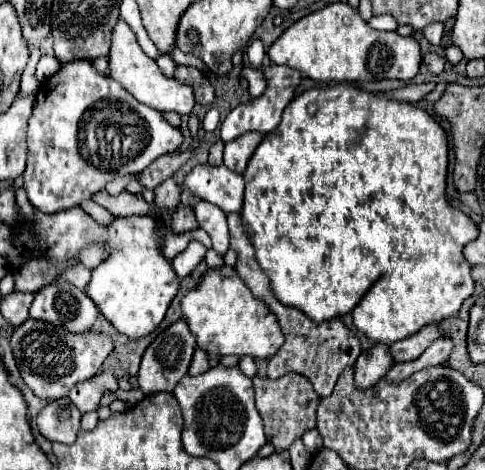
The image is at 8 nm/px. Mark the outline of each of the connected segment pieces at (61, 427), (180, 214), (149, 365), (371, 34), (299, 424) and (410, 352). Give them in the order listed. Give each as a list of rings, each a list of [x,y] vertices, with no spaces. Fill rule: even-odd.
[[[66,398],[50,400],[38,414],[38,430],[40,434],[50,442],[60,444],[72,444],[76,440],[76,434],[80,430],[80,410],[74,406],[74,402]]]
[[[180,208],[174,216],[172,216],[172,230],[176,232],[176,234],[182,234],[182,232],[190,232],[190,230],[194,230],[194,228],[198,228],[198,224],[196,224],[196,220],[194,220],[194,212],[192,212],[192,208]]]
[[[176,320],[172,326],[168,326],[164,332],[160,332],[142,356],[142,364],[140,364],[140,372],[138,372],[140,390],[144,394],[172,392],[174,386],[180,382],[180,378],[186,376],[194,348],[196,348],[196,340],[190,334],[188,324],[184,320]]]
[[[344,2],[328,4],[322,10],[316,10],[298,22],[294,22],[268,50],[268,56],[272,64],[290,66],[294,70],[300,70],[304,76],[322,80],[322,82],[376,82],[376,80],[402,80],[408,82],[418,74],[422,54],[420,46],[412,36],[400,36],[396,32],[380,32],[370,28],[358,14],[356,8],[350,8]]]
[[[256,374],[252,378],[252,386],[256,392],[256,402],[264,420],[264,434],[268,444],[274,446],[274,452],[284,452],[290,448],[294,440],[298,440],[306,430],[316,428],[316,406],[320,396],[314,392],[310,380],[300,374],[286,374],[278,380],[270,380],[266,376]]]
[[[426,326],[420,332],[416,332],[416,334],[404,338],[404,340],[398,340],[398,342],[390,344],[390,354],[392,354],[394,364],[418,358],[432,344],[432,340],[436,340],[436,338],[440,338],[438,326]]]

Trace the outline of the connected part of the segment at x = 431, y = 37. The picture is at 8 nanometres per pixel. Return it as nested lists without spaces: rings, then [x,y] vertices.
[[[434,22],[434,24],[430,24],[430,26],[424,28],[424,36],[426,36],[428,42],[434,44],[434,46],[440,44],[440,40],[442,40],[442,32],[444,32],[444,24],[440,24],[440,22]]]

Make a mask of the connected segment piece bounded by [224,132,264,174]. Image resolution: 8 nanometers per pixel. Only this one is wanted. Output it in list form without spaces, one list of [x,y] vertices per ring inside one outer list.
[[[246,132],[246,134],[238,136],[232,142],[226,142],[226,146],[224,146],[224,164],[230,170],[242,174],[248,160],[250,160],[250,156],[254,154],[258,144],[262,142],[262,138],[264,136],[260,132]]]

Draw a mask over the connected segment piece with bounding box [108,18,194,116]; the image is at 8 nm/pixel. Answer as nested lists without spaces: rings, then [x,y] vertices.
[[[120,18],[118,24],[112,30],[112,48],[110,48],[110,56],[108,56],[108,76],[116,82],[122,84],[124,90],[128,90],[134,98],[138,98],[138,102],[156,108],[160,112],[172,110],[182,114],[190,114],[194,108],[194,94],[192,88],[188,84],[178,84],[174,78],[166,78],[162,76],[156,60],[152,60],[148,54],[144,54],[144,50],[140,48],[136,34],[132,32],[132,28]]]

